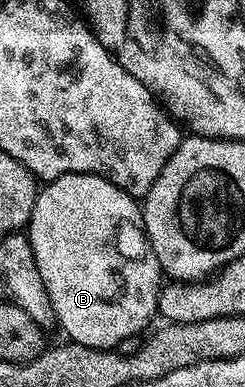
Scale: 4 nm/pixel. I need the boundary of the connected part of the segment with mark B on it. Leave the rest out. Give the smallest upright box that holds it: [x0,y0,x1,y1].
[29,172,161,350]

